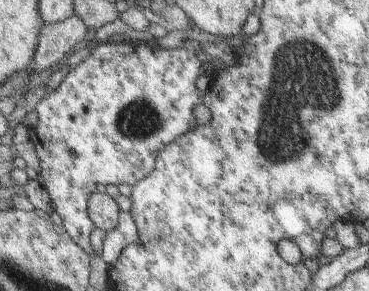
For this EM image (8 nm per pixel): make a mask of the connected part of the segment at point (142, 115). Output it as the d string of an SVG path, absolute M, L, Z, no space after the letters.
M122 41L118 43L101 44L92 50L83 61L76 64L75 68L63 79L63 81L51 92L44 94L42 99L36 105L37 117L39 119L37 126L33 129L34 139L34 153L38 159L40 172L38 173L37 180L45 187L50 195L52 207L60 222L67 229L67 232L76 240L76 243L87 252L89 256L96 255L93 247L91 246L91 231L92 220L87 211L90 195L92 189L98 183L113 183L118 185L131 185L136 182L142 181L146 178L152 170L155 169L157 162L158 151L171 144L174 139L186 134L187 131L192 131L197 126L196 124L196 107L200 107L202 97L200 97L200 75L204 75L204 64L206 59L198 57L192 50L185 48L164 50L156 45L140 44L130 41Z

